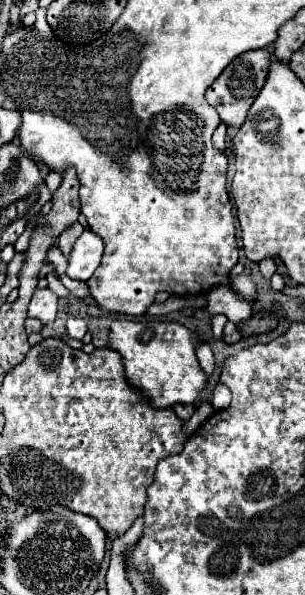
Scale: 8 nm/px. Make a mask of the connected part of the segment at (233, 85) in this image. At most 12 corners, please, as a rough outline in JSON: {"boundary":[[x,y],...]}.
{"boundary":[[272,47],[236,57],[206,91],[240,129],[268,73]]}

